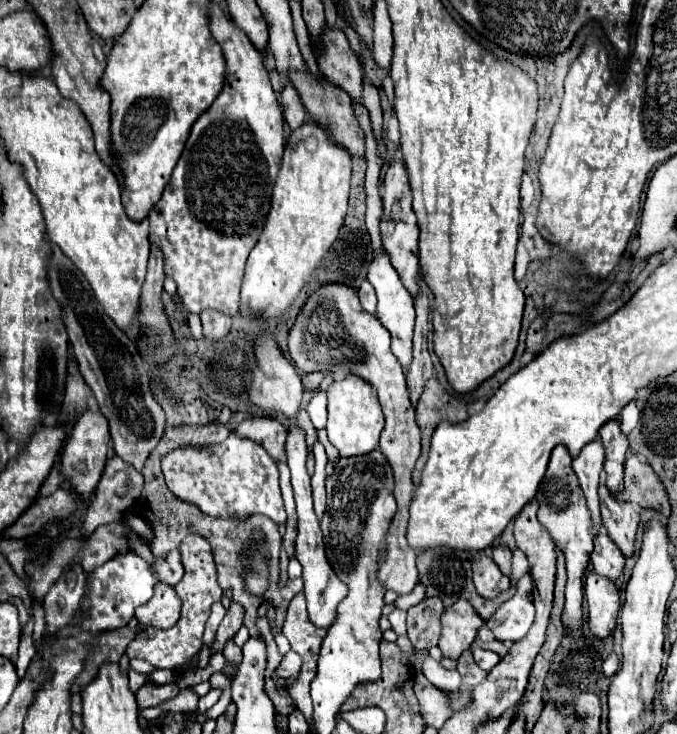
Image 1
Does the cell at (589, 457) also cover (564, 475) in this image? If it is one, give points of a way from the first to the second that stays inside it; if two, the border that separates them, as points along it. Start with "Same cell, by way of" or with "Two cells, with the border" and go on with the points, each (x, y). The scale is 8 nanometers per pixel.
Two cells, with the border (572, 458), (573, 471), (577, 474), (582, 492), (587, 498), (588, 506), (592, 513), (595, 535)

